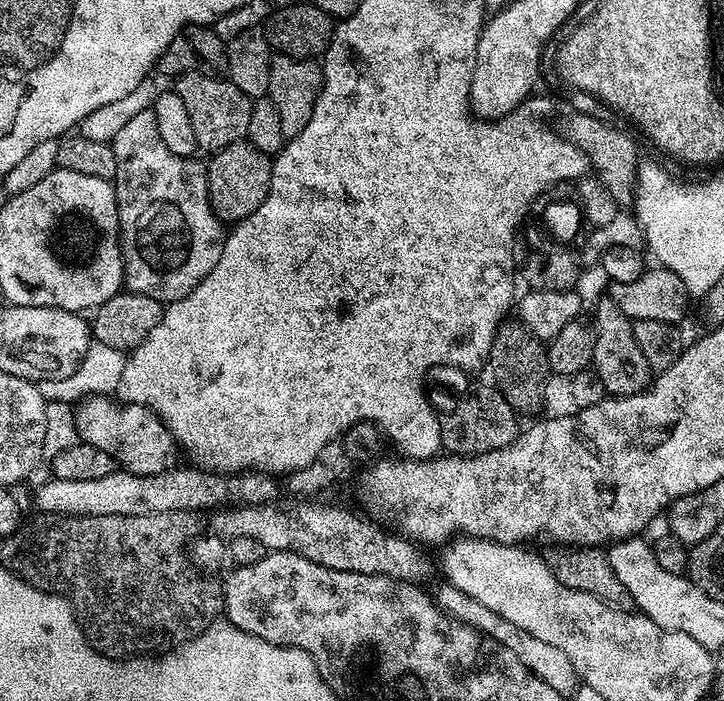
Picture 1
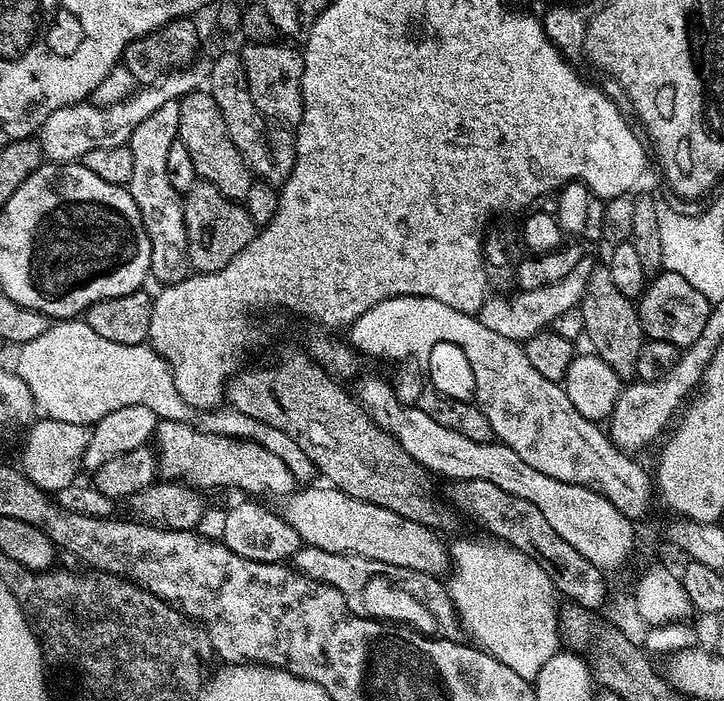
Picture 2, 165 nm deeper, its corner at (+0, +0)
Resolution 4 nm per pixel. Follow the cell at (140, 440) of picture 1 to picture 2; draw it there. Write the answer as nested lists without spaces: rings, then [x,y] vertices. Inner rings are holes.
[[[187,419],[159,421],[154,435],[154,451],[161,481],[188,482],[193,476],[208,488],[242,488],[246,492],[270,492],[274,496],[291,493],[297,487],[283,458],[263,448],[258,441],[235,440],[232,436],[203,432],[190,423]]]

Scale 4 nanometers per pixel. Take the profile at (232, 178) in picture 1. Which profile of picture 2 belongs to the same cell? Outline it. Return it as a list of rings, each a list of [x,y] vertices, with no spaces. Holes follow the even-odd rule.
[[[197,179],[183,197],[184,221],[187,224],[189,265],[197,273],[217,272],[228,264],[256,236],[253,215],[208,180]]]

